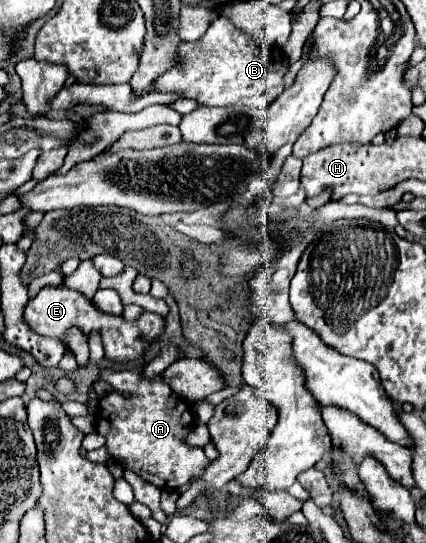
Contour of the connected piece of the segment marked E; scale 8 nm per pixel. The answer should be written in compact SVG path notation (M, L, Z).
M45 285L45 287L41 287L41 291L33 299L27 301L27 305L23 309L23 321L37 335L59 339L65 345L67 351L71 351L69 345L67 345L67 331L69 329L77 327L87 339L95 331L95 333L101 335L103 349L105 349L105 359L109 359L113 363L129 363L129 361L143 359L145 353L147 353L147 349L155 341L159 341L159 337L163 335L163 329L165 329L165 317L161 317L159 313L145 311L145 313L139 315L139 319L127 321L121 315L109 315L109 313L101 311L81 291L69 289L67 285L59 285L59 287Z

